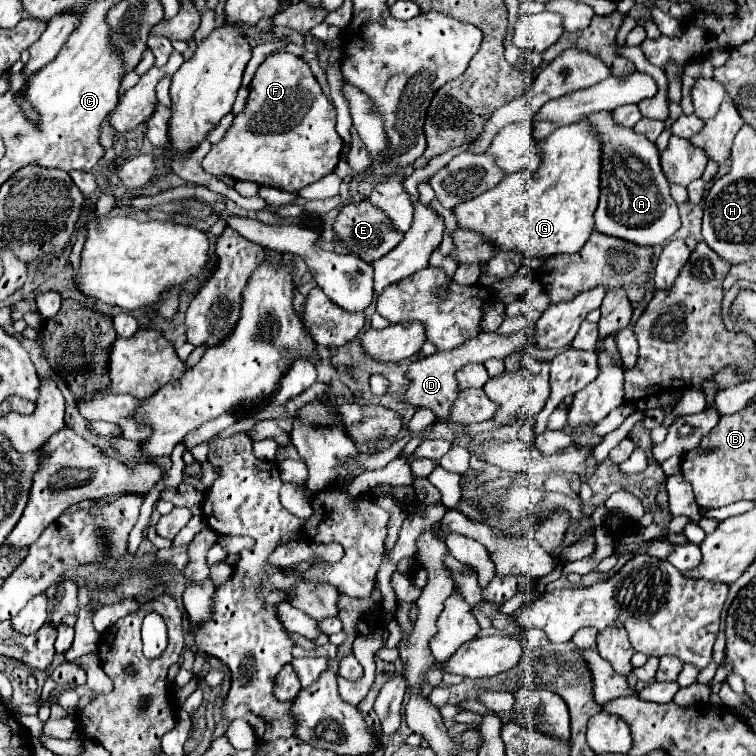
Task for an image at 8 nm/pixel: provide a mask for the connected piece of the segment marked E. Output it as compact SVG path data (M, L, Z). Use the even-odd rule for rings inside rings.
M361 200L361 202L351 202L347 206L341 208L337 220L335 220L335 232L339 236L339 240L349 246L355 254L359 254L365 262L375 262L381 256L385 256L387 252L391 252L399 242L401 242L401 234L397 230L393 230L393 226L389 224L387 216L375 208L369 200Z

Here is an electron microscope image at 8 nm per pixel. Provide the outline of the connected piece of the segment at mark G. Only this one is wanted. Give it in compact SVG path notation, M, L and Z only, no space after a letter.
M589 124L561 126L541 142L543 162L537 172L523 176L523 182L501 180L495 188L483 192L475 200L455 206L457 224L465 230L479 232L499 252L519 252L525 258L551 258L557 254L573 254L583 248L593 228L593 214L599 200L599 170L601 170L601 140L591 132Z

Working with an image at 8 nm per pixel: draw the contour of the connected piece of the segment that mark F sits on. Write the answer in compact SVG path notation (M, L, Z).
M273 52L255 72L249 84L249 98L241 114L235 116L231 128L219 144L203 160L205 172L213 176L231 176L249 180L259 186L273 186L297 194L301 188L331 174L339 162L343 140L335 132L335 106L325 98L311 68L299 56L289 52Z

